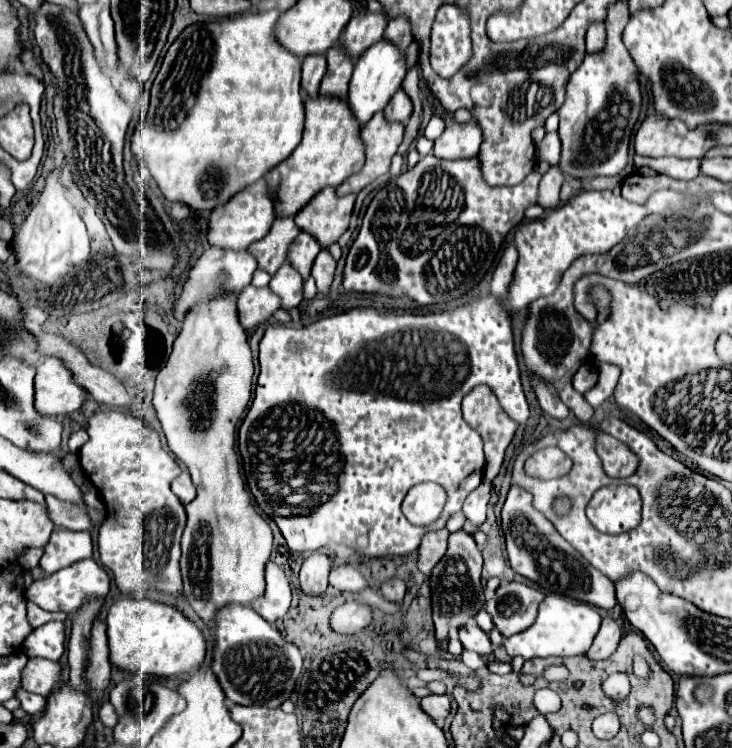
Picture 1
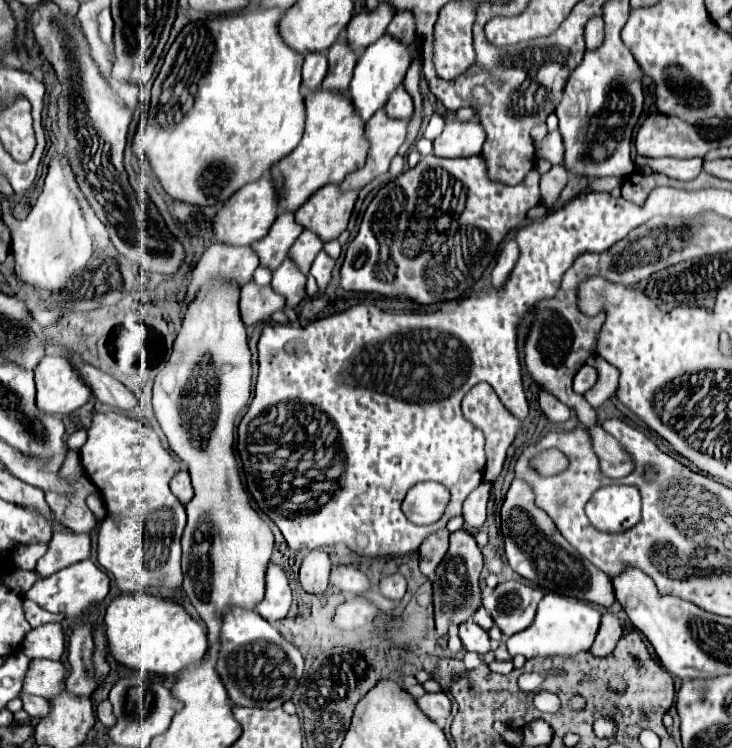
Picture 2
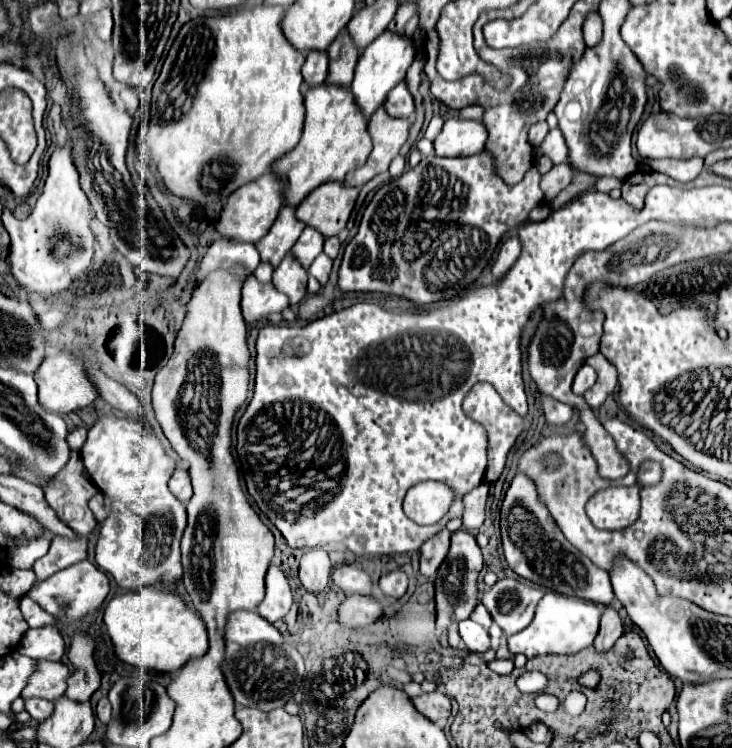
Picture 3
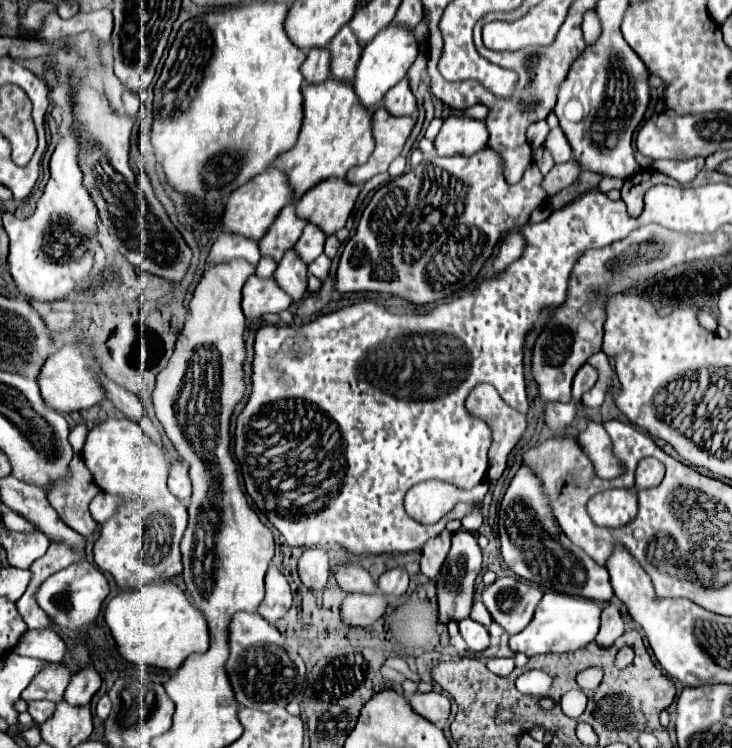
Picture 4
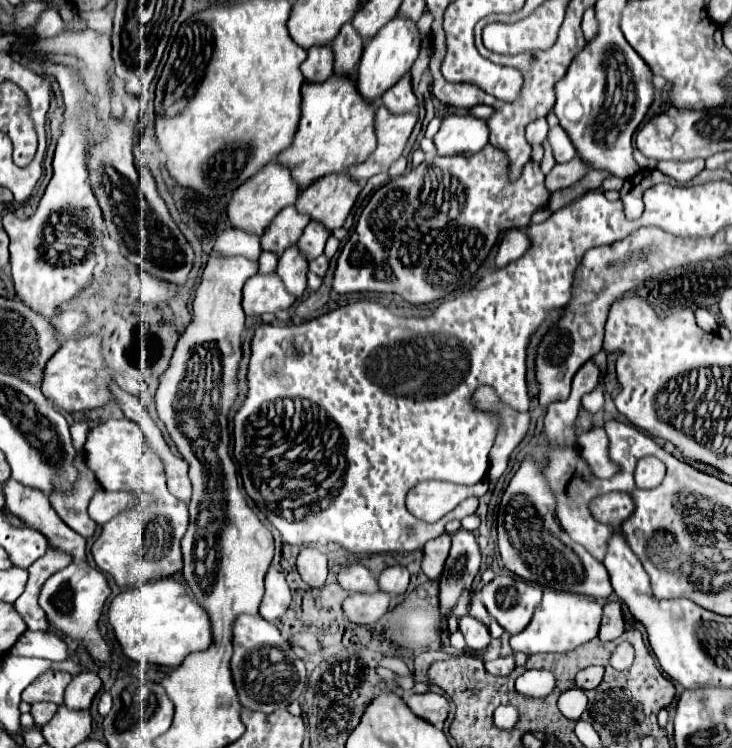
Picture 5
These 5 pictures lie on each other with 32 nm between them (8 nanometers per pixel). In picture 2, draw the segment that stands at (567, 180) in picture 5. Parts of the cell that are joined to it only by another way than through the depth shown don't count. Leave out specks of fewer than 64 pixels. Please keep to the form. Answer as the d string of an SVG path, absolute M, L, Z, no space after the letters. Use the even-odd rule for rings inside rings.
M552 166L540 180L540 202L546 208L552 208L568 180L568 172L564 166Z

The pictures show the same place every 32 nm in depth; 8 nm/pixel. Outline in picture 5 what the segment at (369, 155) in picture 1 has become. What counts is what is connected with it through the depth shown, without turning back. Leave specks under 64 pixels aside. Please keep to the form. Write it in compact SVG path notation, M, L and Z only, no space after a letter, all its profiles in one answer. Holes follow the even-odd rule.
M380 106L376 110L376 118L374 118L378 146L368 156L366 162L362 162L358 166L352 166L348 170L348 176L352 180L356 180L356 182L366 182L374 174L388 172L390 164L402 154L414 124L416 124L416 116L414 114L396 116L396 114L388 112L384 106Z

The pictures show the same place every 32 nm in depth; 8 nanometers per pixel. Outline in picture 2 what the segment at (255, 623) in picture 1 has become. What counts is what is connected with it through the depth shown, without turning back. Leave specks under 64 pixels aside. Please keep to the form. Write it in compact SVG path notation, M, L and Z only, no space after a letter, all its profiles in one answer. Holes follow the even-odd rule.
M228 608L222 618L216 672L228 692L228 698L238 706L280 708L292 698L298 680L304 674L304 658L298 648L288 644L280 632L254 610Z

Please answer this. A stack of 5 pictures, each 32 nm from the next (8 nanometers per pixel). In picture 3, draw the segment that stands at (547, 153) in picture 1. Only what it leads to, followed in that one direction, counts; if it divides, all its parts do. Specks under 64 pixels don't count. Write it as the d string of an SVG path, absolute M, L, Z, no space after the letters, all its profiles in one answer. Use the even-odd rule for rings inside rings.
M558 128L556 130L550 130L548 136L544 138L544 142L538 146L538 152L544 152L544 156L548 156L554 164L566 162L568 148L566 148L566 142L564 142L562 132Z

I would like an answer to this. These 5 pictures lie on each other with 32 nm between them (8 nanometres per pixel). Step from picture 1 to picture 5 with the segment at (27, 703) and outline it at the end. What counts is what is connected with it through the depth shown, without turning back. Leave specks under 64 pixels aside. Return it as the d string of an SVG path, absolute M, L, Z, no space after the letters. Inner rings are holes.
M36 702L30 706L30 714L36 722L36 726L44 726L44 722L48 722L54 714L56 714L56 704L52 702Z

